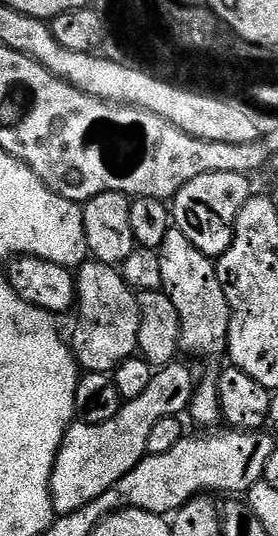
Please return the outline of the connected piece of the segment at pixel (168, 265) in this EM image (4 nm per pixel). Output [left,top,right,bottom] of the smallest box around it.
[160,228,230,354]

